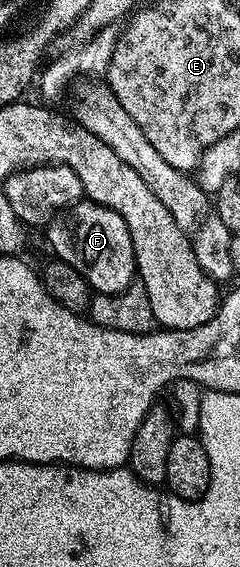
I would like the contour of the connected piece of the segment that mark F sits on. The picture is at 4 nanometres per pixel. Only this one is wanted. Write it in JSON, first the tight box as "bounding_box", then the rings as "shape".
{"bounding_box":[44,200,136,294],"shape":[[[89,200],[77,202],[58,215],[44,234],[54,249],[53,257],[67,262],[89,284],[91,291],[100,294],[119,294],[132,285],[136,278],[132,236],[128,224],[116,213]]]}

